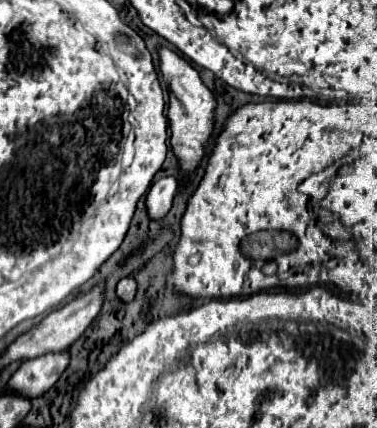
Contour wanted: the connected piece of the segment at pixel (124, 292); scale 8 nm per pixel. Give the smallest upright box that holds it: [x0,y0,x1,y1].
[117,277,137,303]

